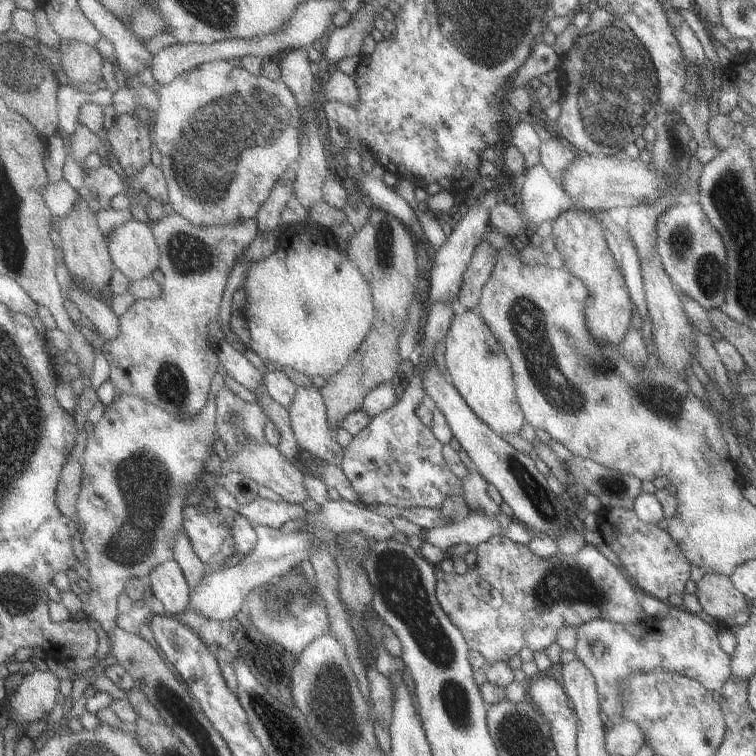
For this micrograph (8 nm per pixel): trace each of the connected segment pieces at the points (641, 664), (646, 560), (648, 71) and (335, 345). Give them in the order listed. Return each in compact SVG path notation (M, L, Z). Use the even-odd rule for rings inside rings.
M669 605L664 618L645 617L636 624L618 624L600 619L585 622L577 627L577 641L573 650L578 660L582 660L592 672L600 710L610 720L618 721L622 716L620 682L634 672L646 674L654 668L662 668L666 672L692 678L710 691L720 691L730 678L732 668L731 656L720 648L717 631L706 620L701 620L684 607Z
M601 507L595 514L604 544L616 554L621 568L626 570L626 574L636 581L645 594L667 602L672 594L685 592L692 566L668 531L657 524L644 522L636 516L634 509Z
M614 25L602 28L591 34L580 34L575 40L575 44L570 48L570 51L561 56L559 66L556 68L561 83L561 99L559 101L561 106L561 115L554 122L554 132L572 145L579 154L603 154L603 155L615 155L620 150L624 150L628 144L632 144L639 136L642 136L644 128L647 124L652 124L654 118L656 118L657 104L659 103L659 82L657 72L650 58L648 50L642 41L630 30L622 30Z
M309 220L282 225L276 236L275 250L266 258L257 257L242 280L250 346L267 365L280 364L306 376L326 379L348 364L370 332L375 313L370 286L329 232L314 230Z

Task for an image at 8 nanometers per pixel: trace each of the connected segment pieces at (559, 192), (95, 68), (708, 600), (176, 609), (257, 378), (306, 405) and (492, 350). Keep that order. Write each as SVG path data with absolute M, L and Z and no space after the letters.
M540 162L527 171L520 183L520 218L532 231L542 222L553 222L562 212L574 208L570 196Z
M63 40L61 50L62 68L76 86L86 80L105 78L105 58L95 45L79 40Z
M705 574L696 584L696 598L708 616L721 624L729 622L738 612L749 610L750 602L734 588L729 576Z
M176 560L164 562L149 576L151 590L162 602L165 612L176 614L190 609L193 587L190 586L182 565Z
M228 341L222 344L222 366L234 377L238 384L242 384L253 392L258 394L260 384L263 384L263 372L258 371L244 353L240 353Z
M297 386L297 394L293 404L288 407L291 427L300 448L300 451L308 452L312 458L328 462L340 467L344 458L343 448L336 440L337 433L330 430L327 419L327 408L320 389L313 386Z
M457 310L444 338L444 360L450 380L472 412L496 434L519 434L525 424L515 395L515 382L508 356L488 325L471 310Z

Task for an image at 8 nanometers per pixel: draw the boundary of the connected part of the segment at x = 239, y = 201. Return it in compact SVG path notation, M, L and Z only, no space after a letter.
M228 60L192 68L158 91L161 105L152 134L162 155L160 166L169 182L170 203L175 212L198 226L238 224L255 218L268 200L272 186L301 152L298 142L300 116L293 91L282 79L271 80L252 74Z

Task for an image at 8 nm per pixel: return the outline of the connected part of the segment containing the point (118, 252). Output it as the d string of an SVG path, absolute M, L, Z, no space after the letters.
M132 220L128 224L120 224L110 234L109 248L113 255L116 269L122 270L131 280L144 280L153 276L161 269L162 250L156 238L154 229L147 222Z

